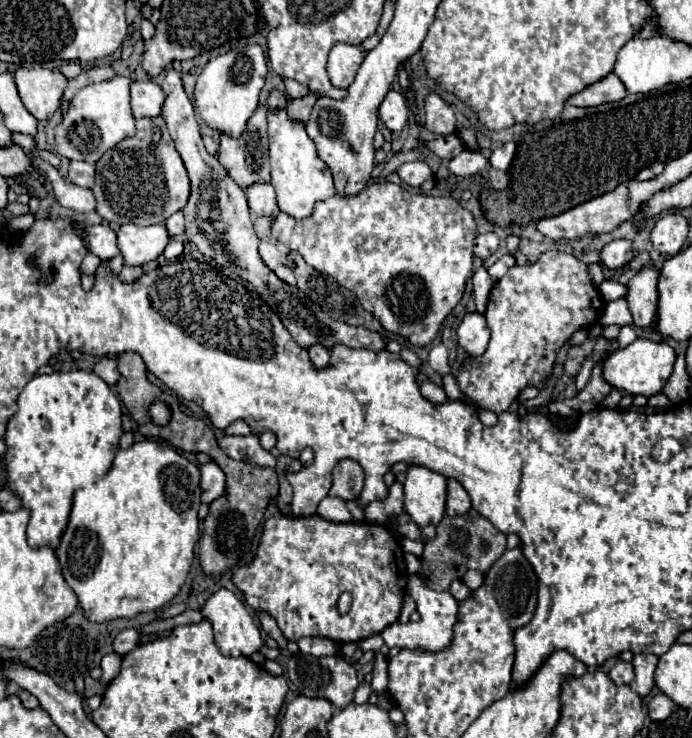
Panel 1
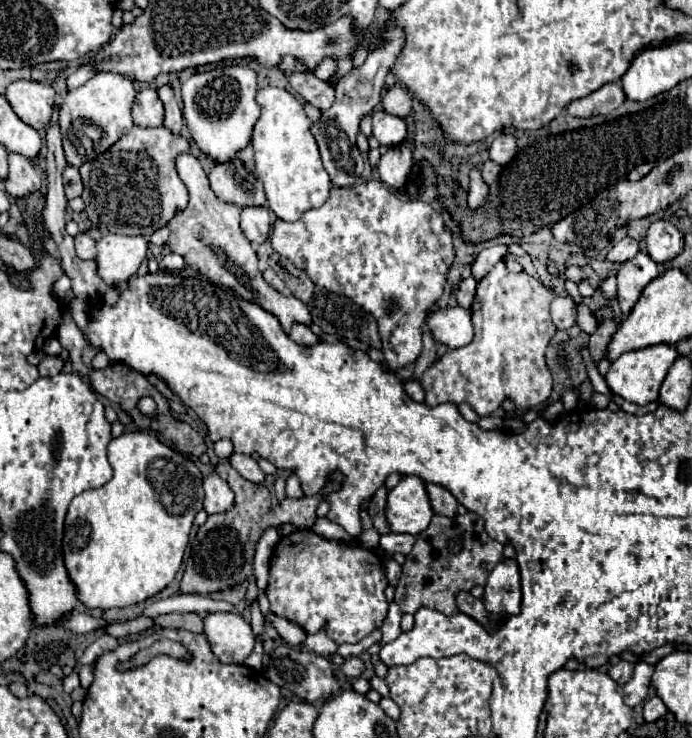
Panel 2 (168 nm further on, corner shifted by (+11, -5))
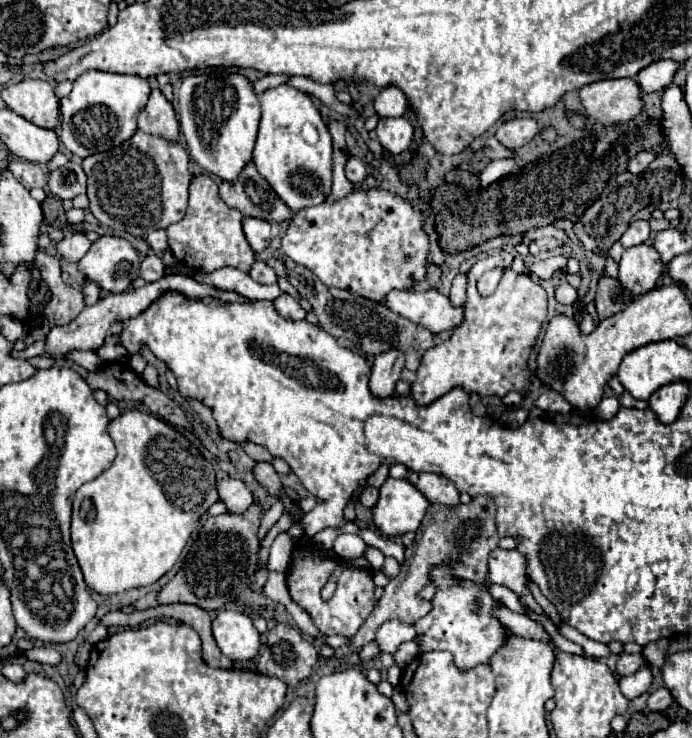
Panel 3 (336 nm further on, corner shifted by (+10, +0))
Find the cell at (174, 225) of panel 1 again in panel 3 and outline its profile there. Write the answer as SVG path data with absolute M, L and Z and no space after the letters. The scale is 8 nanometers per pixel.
M154 230L146 236L146 242L150 244L150 248L154 252L166 252L168 250L168 238L166 238L166 230Z

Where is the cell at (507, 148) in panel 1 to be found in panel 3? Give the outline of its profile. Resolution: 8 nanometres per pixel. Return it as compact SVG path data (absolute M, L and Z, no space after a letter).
M524 116L524 118L512 118L512 120L502 122L496 130L496 138L506 148L516 150L516 148L528 144L538 132L540 132L540 128L538 128L536 120L530 116Z

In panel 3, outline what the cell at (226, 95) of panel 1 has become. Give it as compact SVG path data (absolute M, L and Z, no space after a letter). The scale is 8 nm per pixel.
M222 70L188 76L178 90L178 116L192 160L224 182L238 180L242 168L252 160L260 122L260 102L250 80Z

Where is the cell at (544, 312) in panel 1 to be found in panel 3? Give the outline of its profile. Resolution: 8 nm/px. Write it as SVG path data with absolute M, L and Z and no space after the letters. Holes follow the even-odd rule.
M498 252L478 260L468 270L464 320L452 332L452 336L430 348L416 370L410 396L418 406L432 404L452 388L464 388L480 396L504 396L510 390L518 394L528 392L526 382L526 358L534 346L542 322L546 320L546 290L530 276L516 274L512 268L512 254ZM492 268L502 268L502 280L492 296L480 296L476 290L478 278Z

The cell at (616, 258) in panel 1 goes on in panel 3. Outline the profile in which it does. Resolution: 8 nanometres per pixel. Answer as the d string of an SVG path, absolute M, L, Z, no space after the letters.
M634 220L628 230L624 232L624 236L620 238L622 246L624 248L630 248L630 246L638 246L642 244L650 234L650 226L648 226L648 220Z

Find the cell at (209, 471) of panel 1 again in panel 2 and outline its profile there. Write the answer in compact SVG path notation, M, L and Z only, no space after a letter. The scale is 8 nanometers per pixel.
M215 473L207 475L203 479L203 489L205 489L205 499L203 499L203 509L211 513L223 513L233 505L233 491L229 485Z

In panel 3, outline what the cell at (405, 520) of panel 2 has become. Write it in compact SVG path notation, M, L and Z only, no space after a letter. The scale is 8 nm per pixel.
M386 478L380 486L380 498L372 508L372 520L384 536L402 536L416 532L430 502L406 478Z

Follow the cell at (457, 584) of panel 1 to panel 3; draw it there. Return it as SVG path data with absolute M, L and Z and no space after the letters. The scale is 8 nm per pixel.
M500 606L496 610L496 616L500 618L500 622L504 626L508 626L514 634L522 636L522 638L530 638L530 640L538 640L538 642L548 642L552 644L552 636L546 632L546 628L538 622L538 620L532 620L524 614L516 614L512 610L508 610L506 606Z

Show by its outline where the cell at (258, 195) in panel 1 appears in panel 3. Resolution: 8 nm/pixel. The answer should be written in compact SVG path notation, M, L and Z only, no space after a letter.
M246 218L244 220L244 234L256 254L260 254L264 248L270 244L270 222L260 220L260 218Z

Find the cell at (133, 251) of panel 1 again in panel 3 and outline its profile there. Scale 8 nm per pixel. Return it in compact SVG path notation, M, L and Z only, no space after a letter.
M104 236L98 238L84 258L78 262L78 272L106 292L124 292L138 276L140 258L130 242Z

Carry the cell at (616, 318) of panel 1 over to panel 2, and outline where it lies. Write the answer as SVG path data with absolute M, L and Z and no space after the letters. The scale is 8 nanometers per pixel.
M613 275L607 277L607 279L603 281L603 285L601 285L601 293L603 293L603 297L605 297L607 301L613 301L613 299L615 299L615 295L617 295L617 281L615 281Z

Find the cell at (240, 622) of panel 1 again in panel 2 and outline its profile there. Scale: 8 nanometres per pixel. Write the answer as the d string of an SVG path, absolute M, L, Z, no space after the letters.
M207 613L203 619L211 651L221 663L243 663L253 651L251 625L237 613Z

